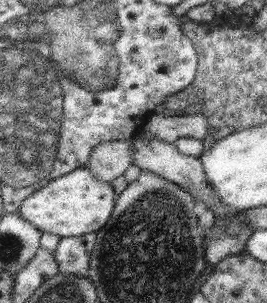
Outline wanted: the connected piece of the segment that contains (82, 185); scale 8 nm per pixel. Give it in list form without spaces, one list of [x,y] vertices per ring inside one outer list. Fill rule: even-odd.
[[[81,167],[33,192],[23,200],[17,213],[42,234],[53,233],[67,238],[101,231],[112,218],[115,207],[115,190],[111,183],[97,180],[91,172]]]

